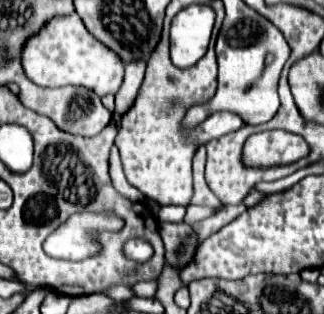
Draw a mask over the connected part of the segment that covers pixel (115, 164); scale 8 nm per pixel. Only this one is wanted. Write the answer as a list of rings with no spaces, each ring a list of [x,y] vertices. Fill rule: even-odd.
[[[111,152],[111,158],[109,158],[109,176],[111,176],[111,182],[113,182],[113,188],[133,200],[133,202],[143,202],[145,196],[141,196],[141,192],[137,188],[133,188],[127,180],[125,180],[125,174],[123,174],[123,168],[121,168],[121,160],[119,160],[119,152]]]

